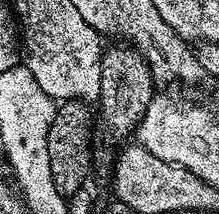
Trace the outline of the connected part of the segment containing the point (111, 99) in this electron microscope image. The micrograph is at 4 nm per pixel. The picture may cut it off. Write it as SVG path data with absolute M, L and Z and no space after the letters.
M128 44L106 45L101 52L101 75L99 76L99 96L101 122L109 129L113 138L125 138L134 133L137 124L143 120L155 93L155 79L147 60Z

